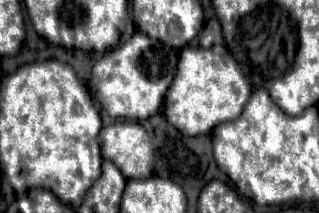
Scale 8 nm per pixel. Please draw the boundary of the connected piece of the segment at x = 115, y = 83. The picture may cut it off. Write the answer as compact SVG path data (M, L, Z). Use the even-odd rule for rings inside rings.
M136 31L124 45L110 49L92 65L89 90L110 117L142 121L160 111L164 95L176 75L178 51Z

